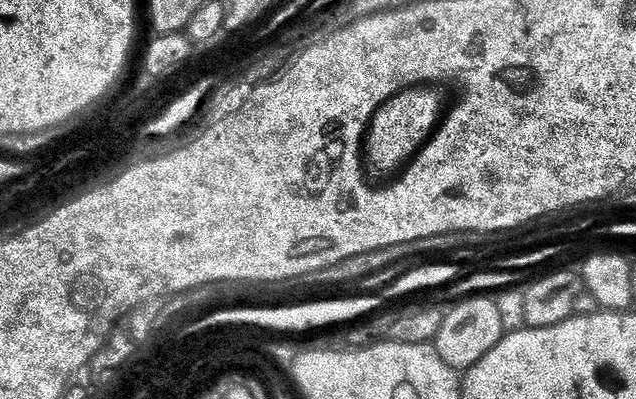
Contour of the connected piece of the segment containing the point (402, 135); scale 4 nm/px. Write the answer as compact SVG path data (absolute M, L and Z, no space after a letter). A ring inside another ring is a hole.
M429 87L403 89L378 109L367 134L367 161L370 166L373 164L381 173L396 174L421 152L425 142L432 138L442 116L441 101L433 91Z

